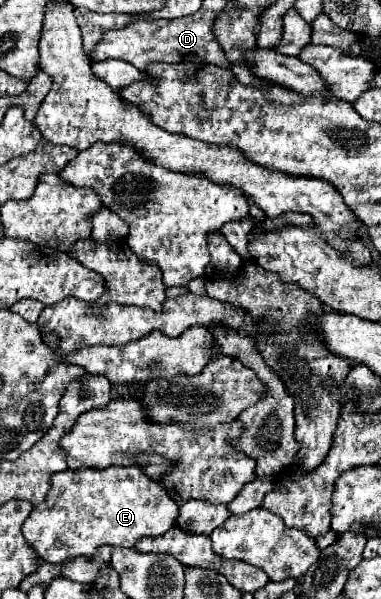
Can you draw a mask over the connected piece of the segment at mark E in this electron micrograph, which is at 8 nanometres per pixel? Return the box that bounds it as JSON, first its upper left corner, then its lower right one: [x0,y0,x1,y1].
[24,467,178,563]

